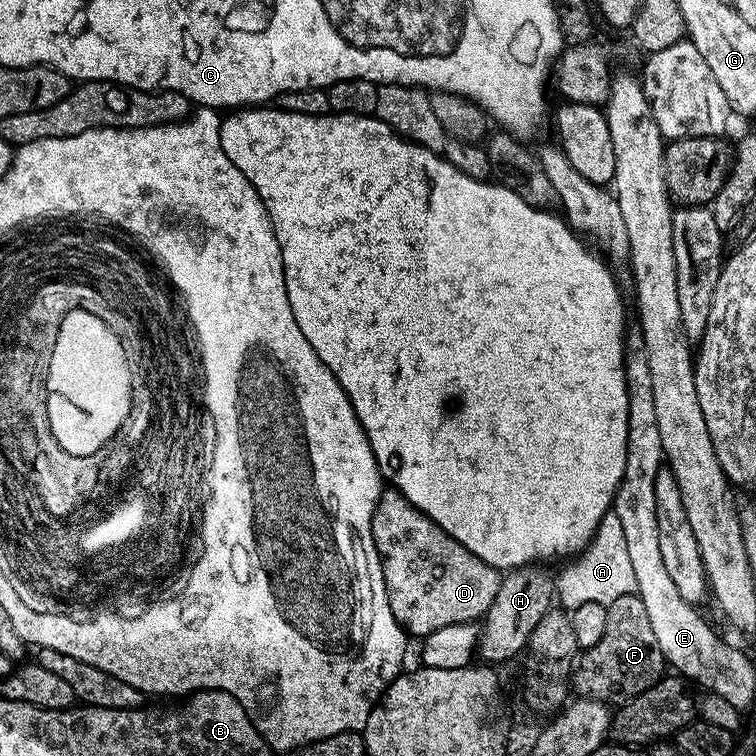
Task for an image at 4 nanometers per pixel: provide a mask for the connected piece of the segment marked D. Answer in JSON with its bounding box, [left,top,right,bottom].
[372,486,501,638]

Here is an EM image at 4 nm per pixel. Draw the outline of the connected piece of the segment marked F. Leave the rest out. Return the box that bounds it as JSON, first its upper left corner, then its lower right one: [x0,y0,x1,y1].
[571,595,666,706]

